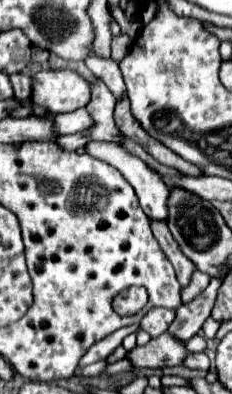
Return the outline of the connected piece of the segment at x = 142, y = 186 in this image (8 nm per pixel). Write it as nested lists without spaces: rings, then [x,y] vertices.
[[[88,141],[86,153],[90,153],[96,159],[102,159],[116,167],[126,181],[134,187],[140,207],[150,219],[166,219],[166,199],[168,199],[168,187],[164,187],[164,181],[156,171],[152,171],[144,161],[140,161],[136,155],[128,153],[120,143],[104,143],[104,141]]]

